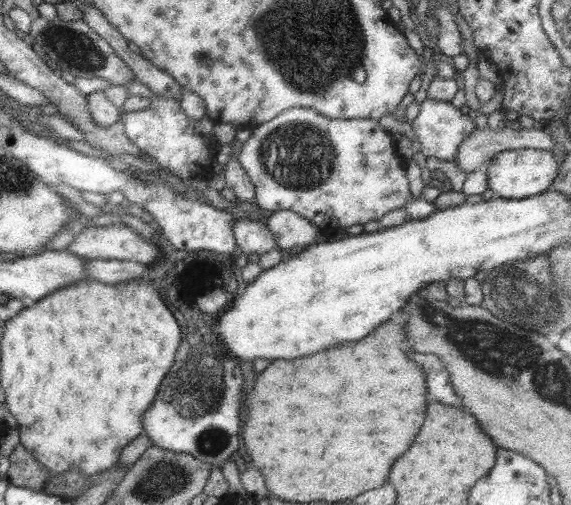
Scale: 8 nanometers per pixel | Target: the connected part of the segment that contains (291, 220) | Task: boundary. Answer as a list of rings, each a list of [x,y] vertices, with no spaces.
[[[292,210],[273,212],[263,220],[274,239],[277,248],[294,252],[313,244],[316,236],[321,232],[309,220],[298,216]]]

